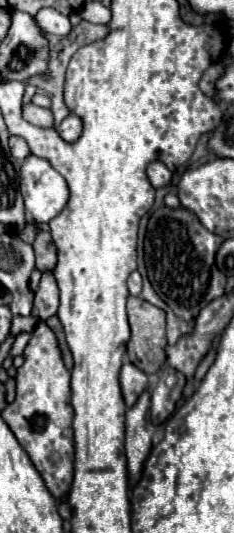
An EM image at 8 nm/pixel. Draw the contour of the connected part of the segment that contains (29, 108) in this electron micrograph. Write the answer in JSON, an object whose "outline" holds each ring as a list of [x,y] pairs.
{"outline":[[[23,103],[21,107],[21,113],[23,113],[23,119],[37,125],[37,127],[53,127],[53,115],[49,109],[43,109],[43,107],[37,107],[33,103]]]}

